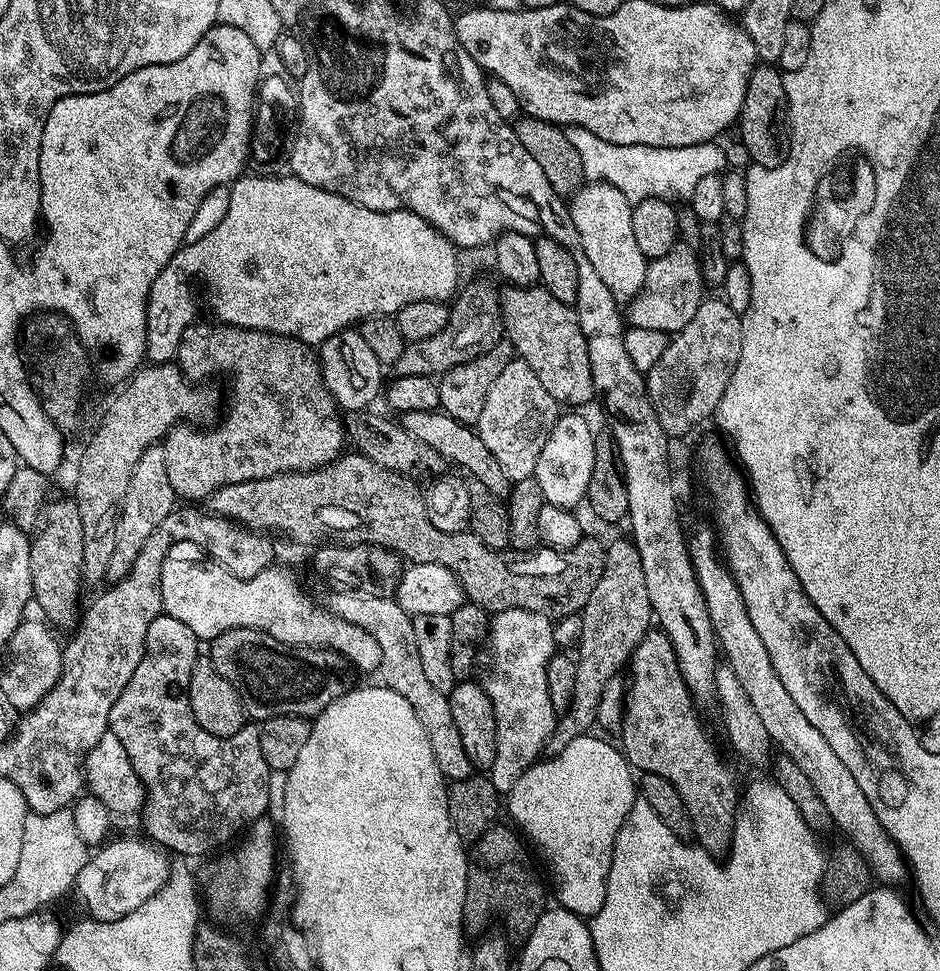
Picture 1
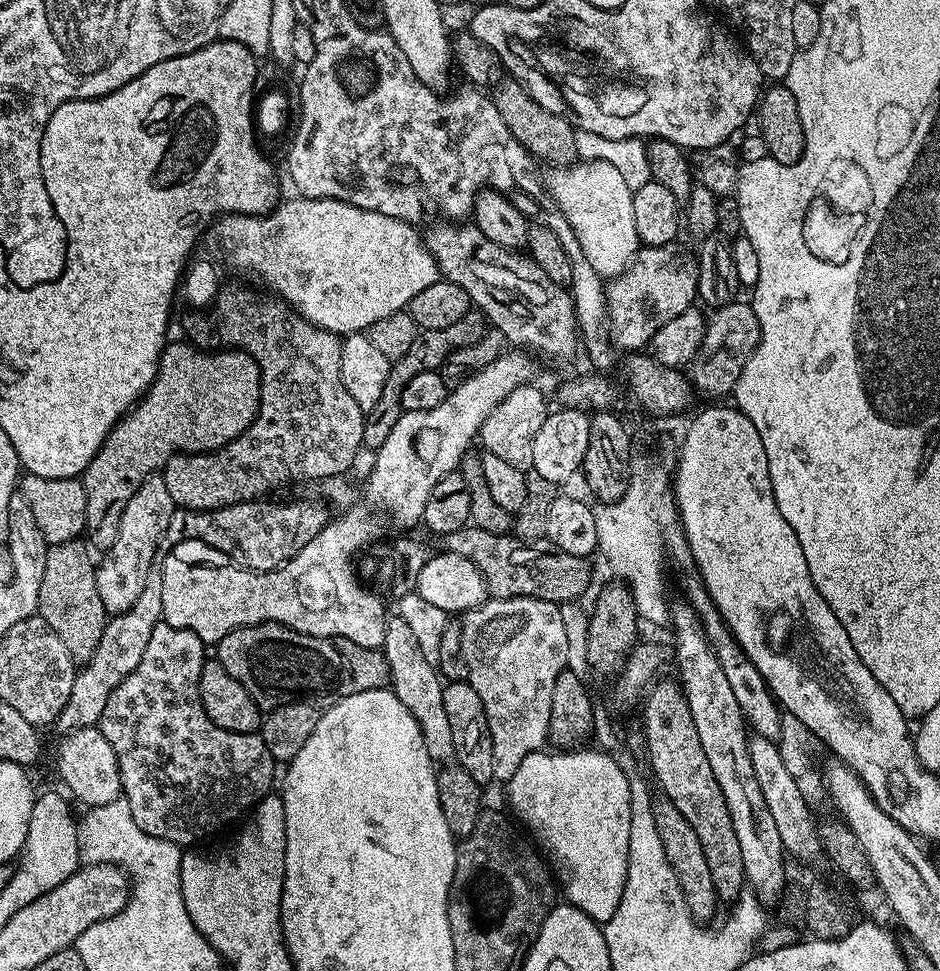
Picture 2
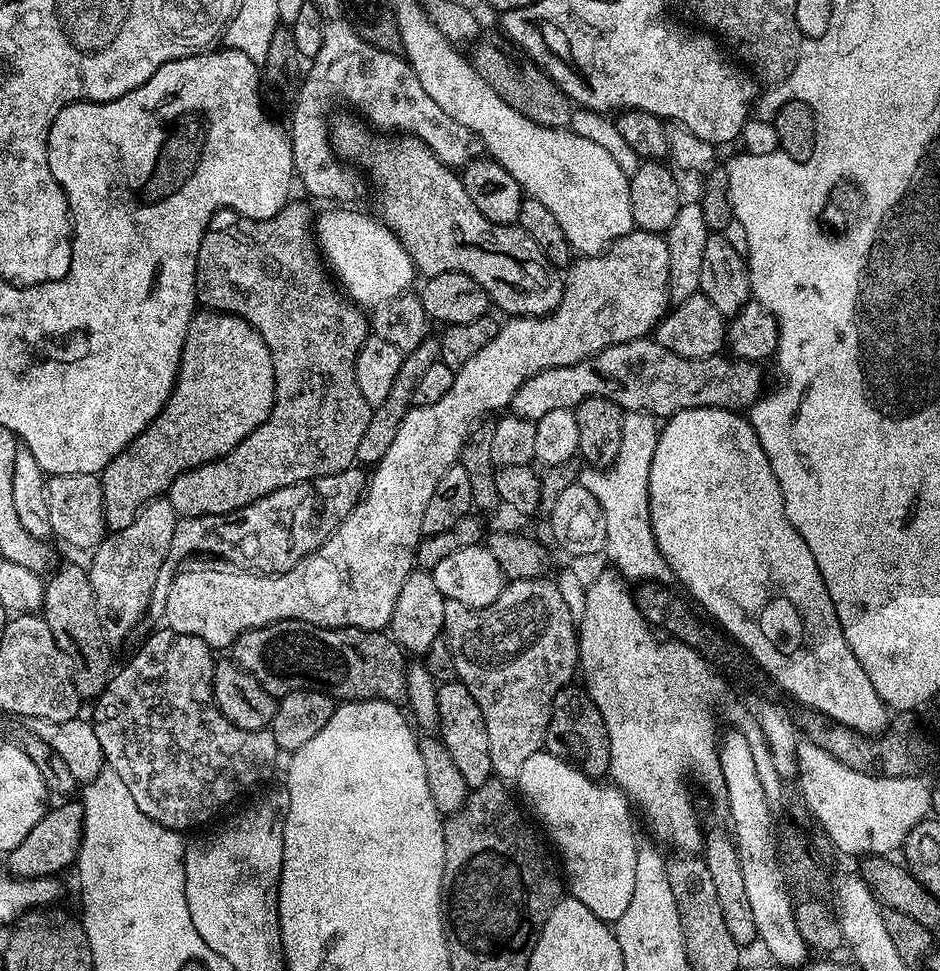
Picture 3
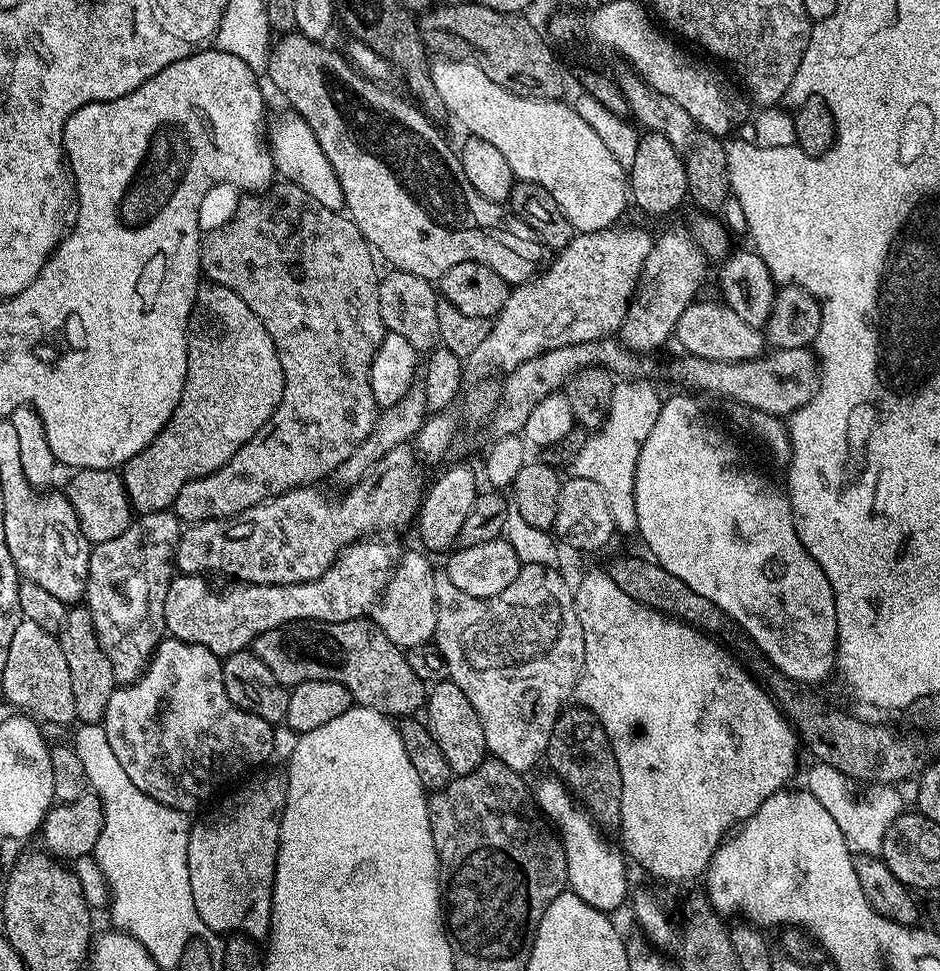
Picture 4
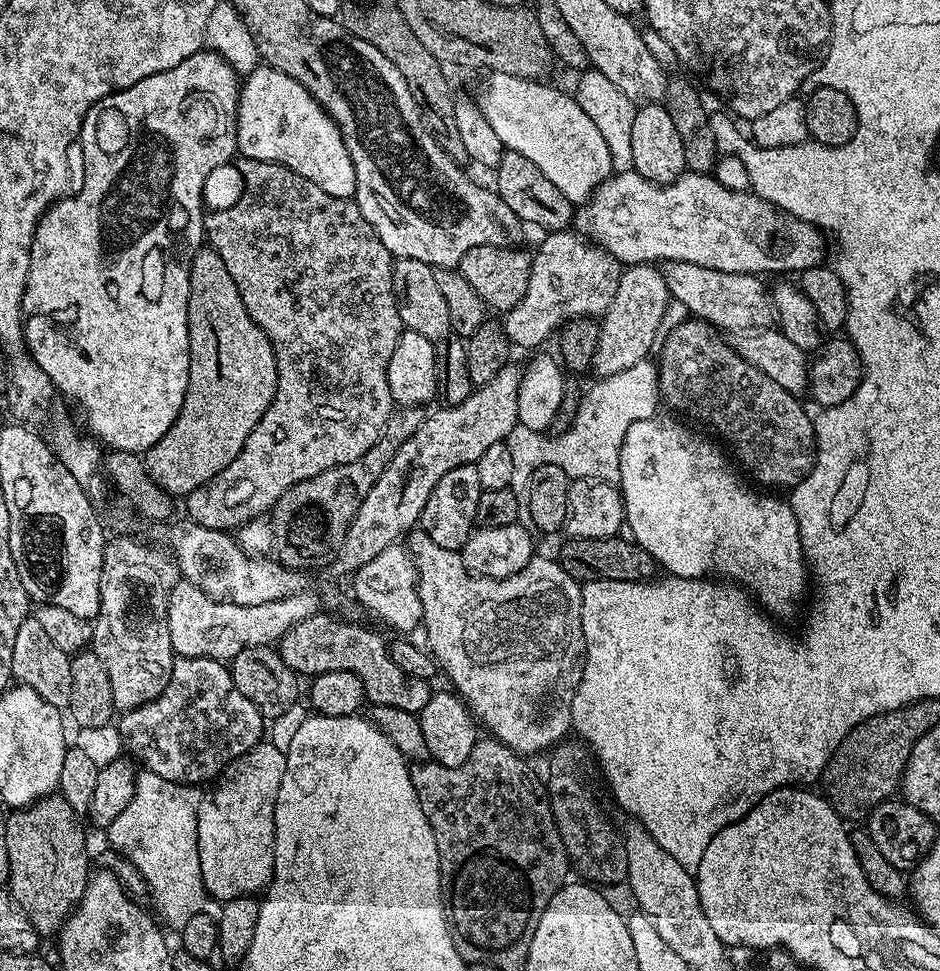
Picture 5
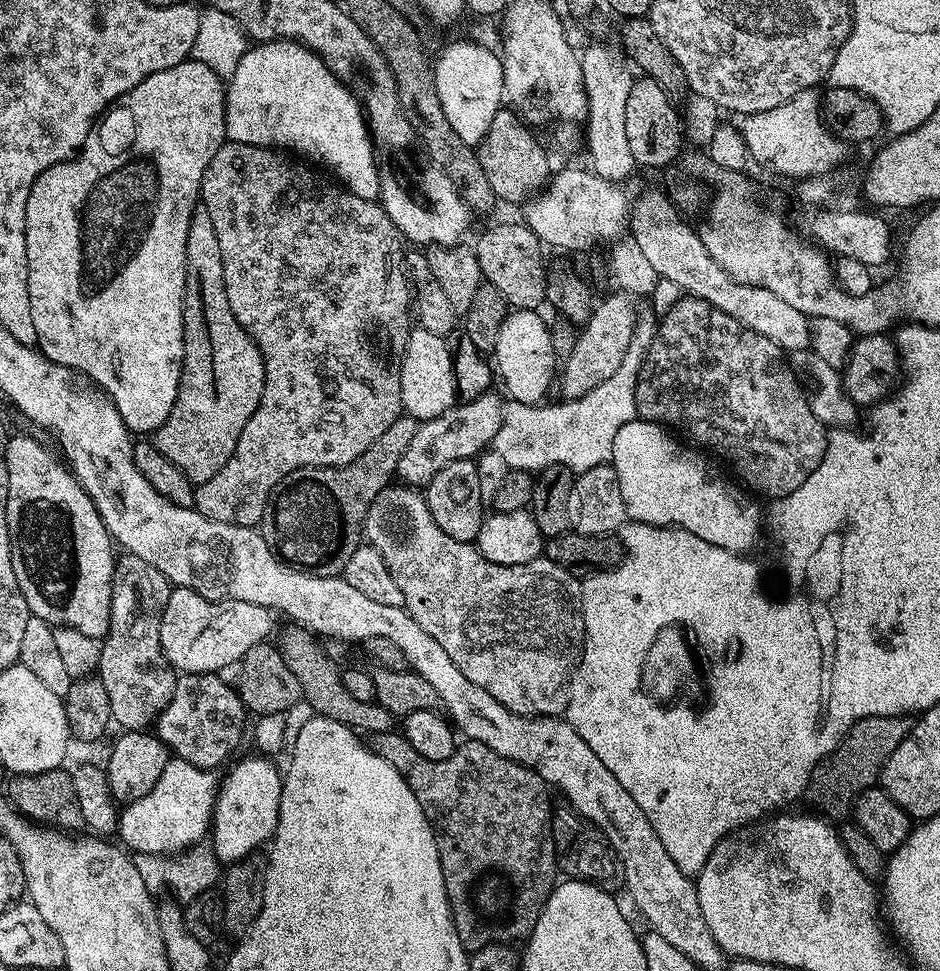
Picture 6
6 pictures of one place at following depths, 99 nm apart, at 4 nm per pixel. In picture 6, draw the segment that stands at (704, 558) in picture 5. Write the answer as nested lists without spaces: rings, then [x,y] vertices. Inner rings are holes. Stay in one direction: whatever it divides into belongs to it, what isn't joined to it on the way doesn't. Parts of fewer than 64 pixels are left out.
[[[639,418],[626,422],[626,426],[618,430],[610,463],[617,472],[627,519],[637,524],[657,524],[660,528],[681,528],[727,552],[744,554],[751,551],[750,548],[760,540],[762,508],[760,512],[747,491],[739,492],[726,477],[720,476],[719,470],[708,464],[709,457],[703,451],[679,442],[684,443],[665,425],[651,424],[649,420]]]

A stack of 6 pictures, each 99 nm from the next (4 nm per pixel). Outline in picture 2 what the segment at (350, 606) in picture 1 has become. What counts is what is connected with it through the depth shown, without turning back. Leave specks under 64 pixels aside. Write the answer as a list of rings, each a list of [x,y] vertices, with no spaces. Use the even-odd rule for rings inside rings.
[[[399,614],[388,621],[386,638],[382,649],[386,662],[390,666],[390,690],[414,714],[414,722],[418,722],[418,730],[422,730],[422,742],[426,742],[426,754],[434,762],[448,762],[454,757],[454,737],[450,730],[450,721],[446,714],[446,705],[442,702],[444,684],[437,665],[426,662],[422,650],[418,647],[416,636],[410,626],[402,622]]]

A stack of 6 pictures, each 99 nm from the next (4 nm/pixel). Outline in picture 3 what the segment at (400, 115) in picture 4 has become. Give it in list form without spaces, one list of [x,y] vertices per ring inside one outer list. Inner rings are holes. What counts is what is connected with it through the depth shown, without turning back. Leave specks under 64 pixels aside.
[[[352,114],[352,117],[350,117],[349,120],[338,121],[337,124],[335,121],[335,123],[333,123],[330,128],[330,139],[332,142],[332,149],[335,150],[336,155],[339,156],[341,160],[347,162],[349,165],[360,166],[356,164],[365,164],[365,166],[368,167],[369,173],[367,172],[367,175],[370,177],[370,180],[371,180],[370,175],[372,175],[373,182],[376,183],[378,187],[380,187],[380,212],[378,211],[379,219],[383,220],[384,226],[392,231],[393,236],[397,236],[397,238],[399,238],[399,240],[402,242],[402,246],[406,246],[406,250],[410,254],[410,258],[416,264],[417,273],[419,273],[419,275],[424,278],[427,278],[430,276],[437,276],[438,274],[446,274],[447,272],[461,272],[462,274],[470,274],[470,278],[474,278],[475,280],[477,280],[477,282],[479,282],[480,285],[482,286],[482,290],[486,290],[486,294],[488,295],[489,301],[491,301],[491,303],[495,305],[495,307],[497,304],[497,306],[500,307],[502,311],[508,312],[504,314],[507,314],[509,317],[547,316],[555,312],[556,307],[558,306],[558,302],[562,302],[562,294],[564,293],[564,276],[561,275],[561,273],[557,270],[557,268],[553,266],[553,264],[550,263],[550,261],[548,261],[548,259],[546,258],[546,254],[542,254],[542,250],[540,249],[540,244],[538,242],[534,242],[534,238],[530,238],[530,234],[528,233],[528,231],[522,227],[517,226],[516,224],[495,224],[494,222],[490,222],[490,218],[486,218],[486,214],[482,214],[482,210],[478,210],[478,206],[474,206],[474,202],[470,202],[470,194],[466,194],[466,186],[464,185],[464,181],[462,179],[461,173],[457,171],[457,169],[449,168],[448,165],[443,164],[443,162],[441,162],[441,160],[439,160],[438,157],[436,157],[436,155],[432,153],[430,149],[427,148],[427,146],[420,139],[417,138],[417,136],[409,136],[407,134],[392,134],[392,135],[389,135],[389,136],[392,136],[389,138],[389,140],[387,140],[387,138],[384,136],[387,136],[387,135],[377,134],[375,131],[373,131],[371,127],[369,127],[367,123],[365,123],[363,119],[361,119],[359,115],[356,115],[356,114]]]

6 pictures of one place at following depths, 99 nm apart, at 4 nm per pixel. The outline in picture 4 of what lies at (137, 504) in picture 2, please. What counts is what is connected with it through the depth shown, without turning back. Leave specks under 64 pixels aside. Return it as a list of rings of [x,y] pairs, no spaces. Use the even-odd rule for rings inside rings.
[[[146,512],[137,515],[132,525],[122,530],[122,534],[118,534],[118,538],[110,538],[110,542],[97,544],[88,553],[87,590],[84,602],[94,622],[99,645],[113,667],[117,685],[135,681],[148,667],[153,653],[165,637],[166,591],[174,578],[176,544],[180,540],[181,531],[182,522],[176,517],[175,512]]]

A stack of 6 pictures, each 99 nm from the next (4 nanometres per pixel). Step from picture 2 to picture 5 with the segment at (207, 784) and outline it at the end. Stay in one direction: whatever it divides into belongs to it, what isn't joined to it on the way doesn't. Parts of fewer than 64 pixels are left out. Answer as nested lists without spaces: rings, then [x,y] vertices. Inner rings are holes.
[[[181,656],[173,662],[170,682],[158,697],[148,704],[140,705],[123,713],[118,720],[118,736],[124,739],[124,744],[147,771],[158,774],[158,778],[166,778],[175,784],[189,786],[203,785],[203,780],[212,782],[219,777],[224,768],[232,760],[249,752],[254,745],[265,739],[265,716],[258,706],[234,686],[232,669],[223,660],[210,658],[190,658]]]

